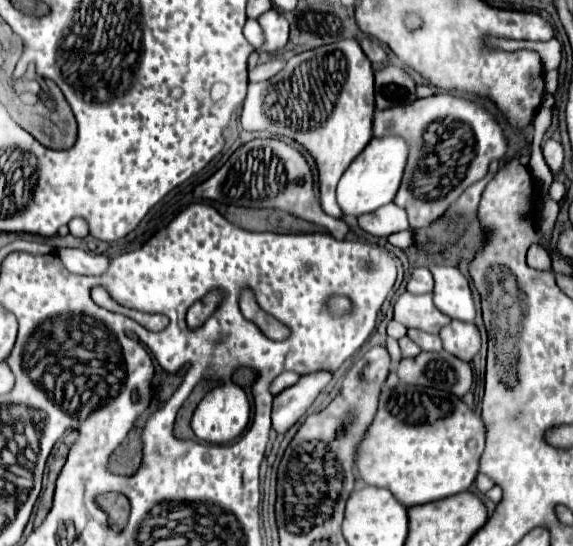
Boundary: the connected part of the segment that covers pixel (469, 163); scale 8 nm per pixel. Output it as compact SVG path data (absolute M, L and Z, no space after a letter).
M433 94L407 106L395 106L395 110L375 110L373 136L401 136L409 146L403 182L393 202L407 212L411 228L435 222L467 186L487 174L491 160L501 160L507 150L495 116L453 94Z

